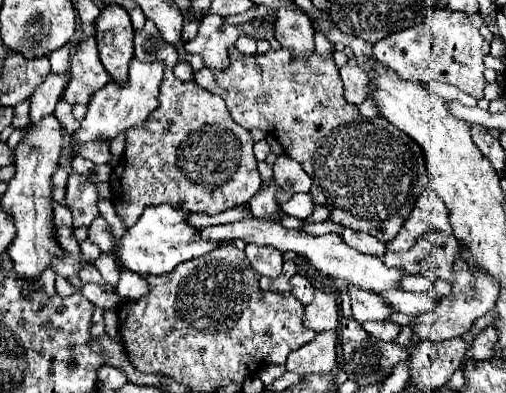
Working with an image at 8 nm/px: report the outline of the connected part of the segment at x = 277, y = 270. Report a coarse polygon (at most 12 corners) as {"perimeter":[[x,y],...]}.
{"perimeter":[[247,244],[257,274],[277,278],[283,254],[273,246]]}

